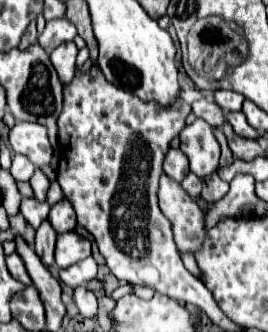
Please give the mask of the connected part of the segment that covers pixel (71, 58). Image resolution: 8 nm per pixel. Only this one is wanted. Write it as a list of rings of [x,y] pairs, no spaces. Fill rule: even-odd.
[[[73,40],[69,44],[61,44],[59,48],[55,48],[51,52],[51,62],[63,84],[71,82],[71,78],[75,74],[75,58],[77,58],[77,46]]]

